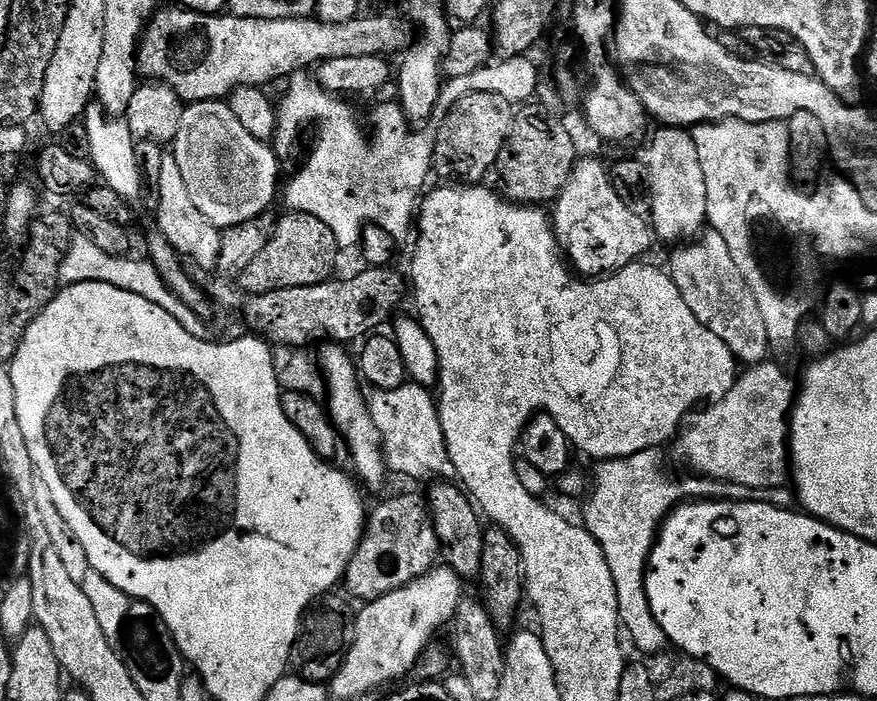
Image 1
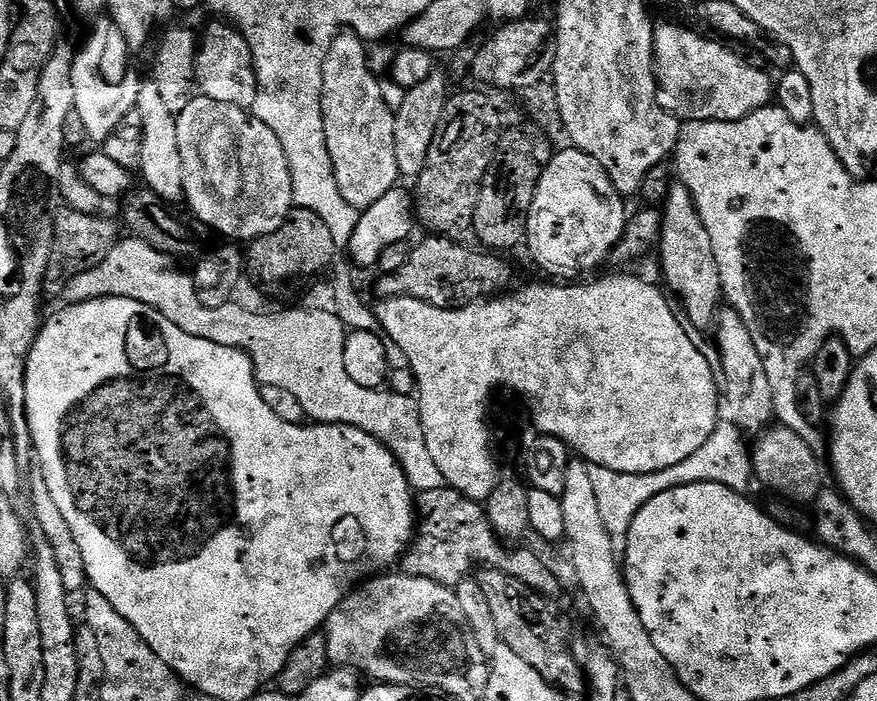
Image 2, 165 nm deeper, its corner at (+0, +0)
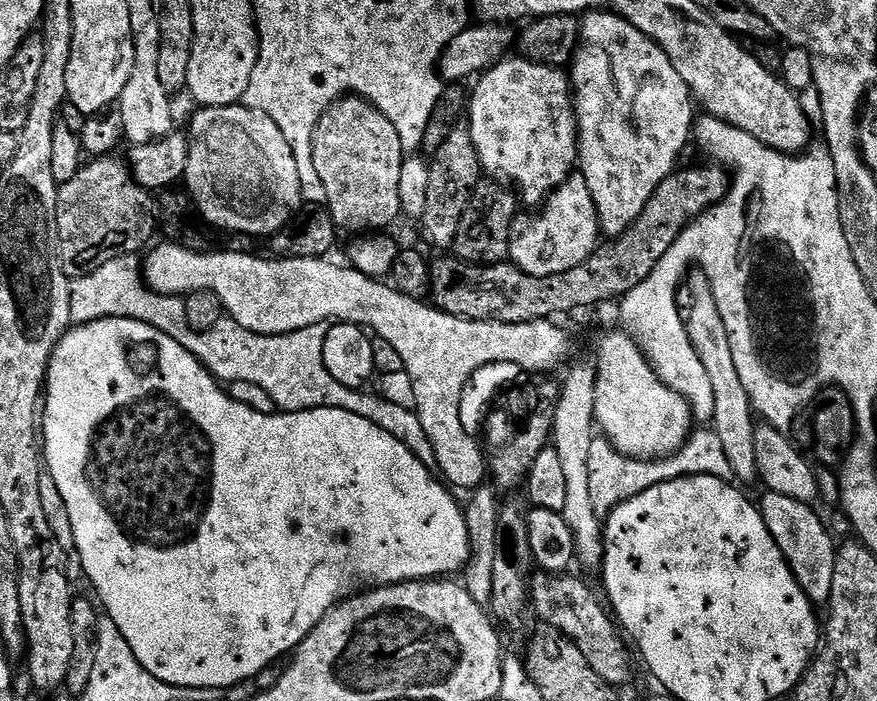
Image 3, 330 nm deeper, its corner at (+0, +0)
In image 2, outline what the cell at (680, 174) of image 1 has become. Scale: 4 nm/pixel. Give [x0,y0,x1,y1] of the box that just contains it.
[658,183,722,333]

